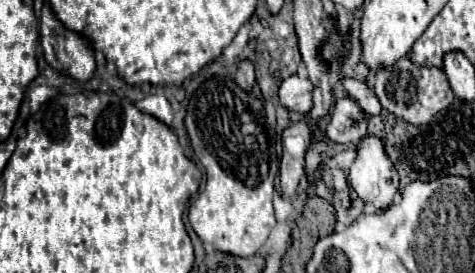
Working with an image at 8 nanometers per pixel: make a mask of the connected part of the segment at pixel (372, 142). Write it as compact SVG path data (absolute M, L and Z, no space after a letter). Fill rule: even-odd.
M365 136L361 138L361 144L357 148L357 158L351 164L349 170L349 182L359 194L363 202L371 202L377 210L385 210L387 206L393 204L397 190L399 190L399 174L391 162L391 158L385 152L385 140L377 136Z

